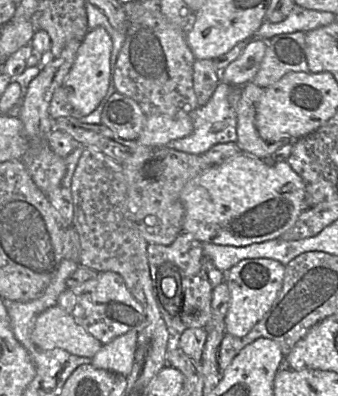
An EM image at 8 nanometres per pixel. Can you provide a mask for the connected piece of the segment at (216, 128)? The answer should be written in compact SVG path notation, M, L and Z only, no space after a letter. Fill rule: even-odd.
M220 82L209 101L189 113L193 123L190 135L173 140L169 148L201 155L216 144L237 141L237 116L229 101L234 86Z

